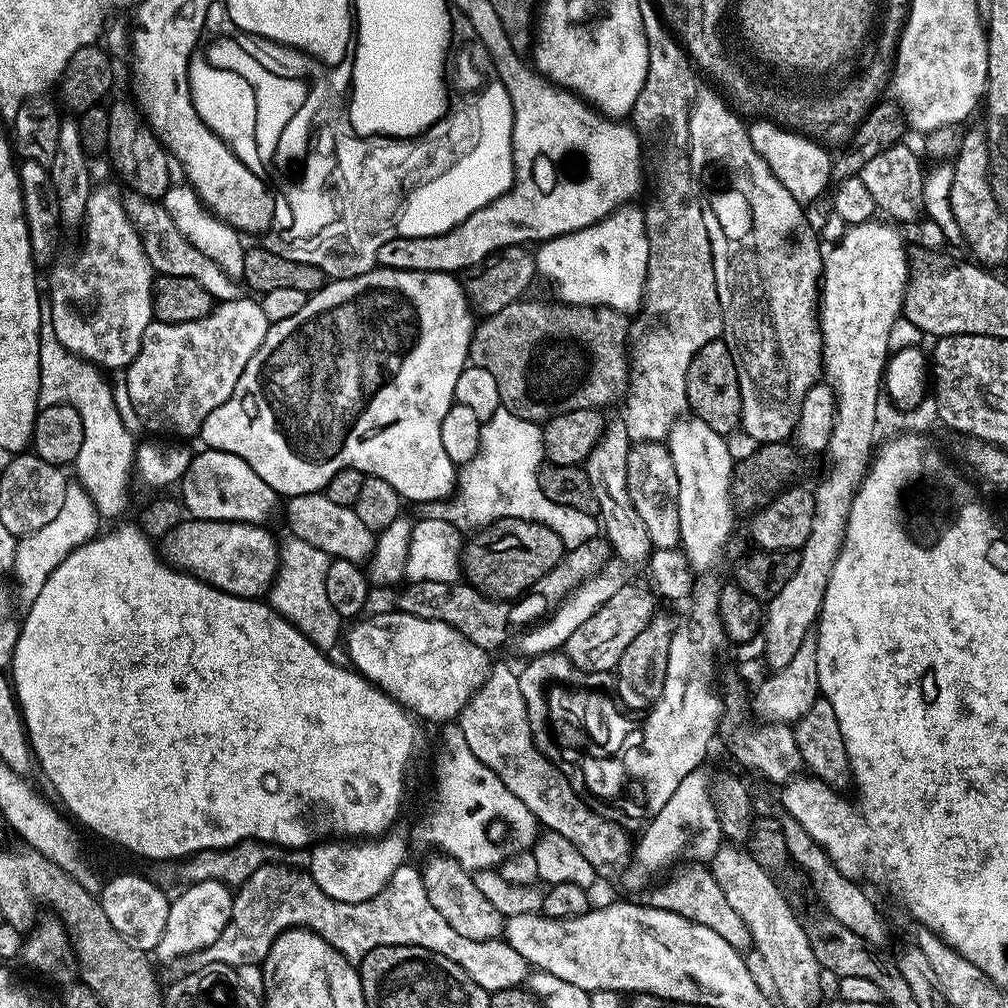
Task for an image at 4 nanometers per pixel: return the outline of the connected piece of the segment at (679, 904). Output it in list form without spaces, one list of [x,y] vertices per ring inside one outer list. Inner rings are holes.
[[[688,864],[678,871],[680,872],[670,877],[665,884],[651,892],[648,898],[649,905],[670,910],[696,925],[708,926],[710,930],[714,930],[716,934],[726,939],[730,946],[734,946],[741,952],[747,951],[752,946],[751,934],[739,914],[729,905],[709,869],[700,864]]]

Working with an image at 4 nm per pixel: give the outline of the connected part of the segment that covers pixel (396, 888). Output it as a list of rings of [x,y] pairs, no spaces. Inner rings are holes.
[[[268,862],[261,863],[260,868],[254,870],[254,874],[250,874],[250,878],[246,878],[246,882],[235,889],[232,897],[232,909],[230,910],[230,922],[226,922],[226,930],[222,930],[222,934],[218,934],[218,938],[209,948],[202,949],[202,951],[197,952],[195,956],[187,957],[187,967],[196,970],[201,966],[216,965],[223,966],[228,970],[240,970],[240,967],[242,967],[243,964],[259,965],[266,958],[266,954],[270,950],[272,943],[274,943],[288,928],[308,928],[312,932],[317,932],[323,940],[328,942],[330,946],[334,948],[334,950],[340,952],[345,959],[351,962],[359,962],[362,957],[366,954],[370,954],[370,950],[374,950],[375,948],[385,948],[386,946],[422,946],[426,950],[436,952],[439,956],[445,956],[450,962],[454,962],[457,968],[462,969],[462,971],[464,971],[474,983],[478,986],[482,986],[482,990],[486,990],[490,994],[500,992],[503,988],[515,988],[523,985],[530,975],[530,965],[526,962],[526,958],[522,958],[522,954],[518,954],[518,950],[514,950],[503,939],[470,940],[468,938],[462,938],[460,934],[452,929],[452,927],[446,922],[446,918],[442,918],[442,914],[438,914],[438,910],[434,910],[434,906],[430,906],[430,902],[424,891],[421,869],[419,867],[411,868],[411,863],[408,862],[404,863],[402,866],[398,866],[398,870],[394,870],[390,882],[386,882],[384,889],[378,894],[374,894],[374,898],[370,898],[366,902],[358,902],[357,904],[351,904],[350,902],[334,902],[334,898],[326,898],[326,894],[322,894],[322,890],[318,890],[318,886],[313,882],[311,875],[309,875],[307,871],[301,870],[301,872],[299,872],[296,868],[279,868],[276,864],[268,864]]]

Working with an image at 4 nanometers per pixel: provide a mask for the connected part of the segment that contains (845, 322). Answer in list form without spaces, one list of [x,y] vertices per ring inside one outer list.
[[[873,218],[843,230],[844,237],[829,252],[827,249],[824,256],[824,271],[820,273],[818,297],[820,337],[824,347],[822,376],[836,397],[835,420],[826,449],[828,469],[825,470],[820,485],[814,488],[814,522],[810,526],[810,538],[806,538],[804,547],[799,549],[798,570],[794,570],[794,578],[790,578],[790,582],[786,582],[786,586],[782,586],[782,590],[778,590],[778,594],[774,594],[774,598],[766,604],[762,625],[765,642],[762,660],[772,670],[786,666],[794,659],[798,646],[802,646],[804,639],[813,631],[820,615],[820,607],[826,594],[826,582],[830,580],[830,570],[834,570],[838,550],[844,541],[852,499],[870,464],[870,453],[874,448],[872,439],[876,436],[876,407],[880,404],[880,396],[882,400],[884,367],[888,365],[890,355],[888,343],[892,340],[892,327],[895,326],[896,319],[901,319],[904,295],[908,289],[910,252],[909,249],[904,249],[904,236],[895,223],[884,218]]]

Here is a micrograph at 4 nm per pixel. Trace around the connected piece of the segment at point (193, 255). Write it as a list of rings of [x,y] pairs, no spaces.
[[[135,194],[129,195],[129,197],[124,200],[124,209],[130,222],[138,230],[153,269],[160,276],[194,278],[194,282],[198,282],[198,286],[202,286],[202,290],[206,290],[216,302],[241,299],[241,281],[230,278],[230,274],[226,274],[226,270],[222,270],[222,266],[218,266],[218,262],[210,262],[210,258],[206,258],[206,254],[202,254],[202,250],[198,250],[198,246],[190,243],[186,234],[182,234],[182,230],[178,230],[178,226],[174,226],[174,218],[170,218],[170,214],[166,214],[163,203]]]

